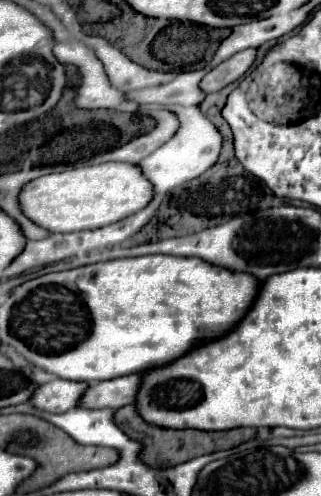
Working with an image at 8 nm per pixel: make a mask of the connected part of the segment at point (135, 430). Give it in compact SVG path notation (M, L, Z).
M132 405L116 411L116 423L120 429L124 429L124 433L128 433L132 439L136 439L144 445L144 461L152 467L158 465L158 459L160 459L160 467L174 467L178 463L192 459L192 457L212 453L218 449L232 449L240 443L256 437L256 429L252 429L252 427L236 427L236 429L228 429L228 431L196 431L196 429L156 427L156 425L146 423L144 419L140 419L140 413L136 409L132 409Z

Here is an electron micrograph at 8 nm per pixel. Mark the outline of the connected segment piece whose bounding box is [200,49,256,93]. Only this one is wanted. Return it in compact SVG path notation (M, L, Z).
M244 49L240 53L236 53L234 57L230 57L228 61L220 63L218 67L214 67L200 83L200 87L206 93L214 93L220 91L222 87L238 81L256 61L256 49Z

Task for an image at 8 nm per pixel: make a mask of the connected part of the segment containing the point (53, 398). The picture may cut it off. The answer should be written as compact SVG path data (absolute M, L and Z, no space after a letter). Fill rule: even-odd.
M54 379L50 383L40 385L40 391L36 391L36 399L30 399L30 403L34 407L40 407L42 411L66 413L80 405L86 389L88 389L88 383L82 383L82 381Z

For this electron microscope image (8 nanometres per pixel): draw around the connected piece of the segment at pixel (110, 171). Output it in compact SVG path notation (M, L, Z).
M100 163L44 175L42 179L30 181L20 193L24 215L52 233L106 227L142 211L152 199L154 185L146 179L142 169L132 163Z

